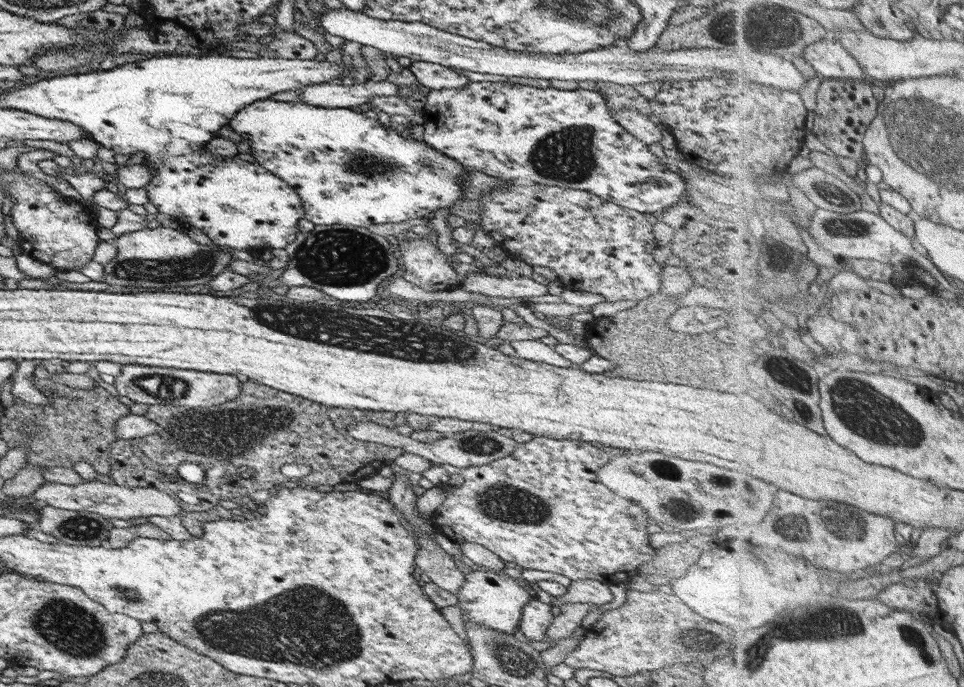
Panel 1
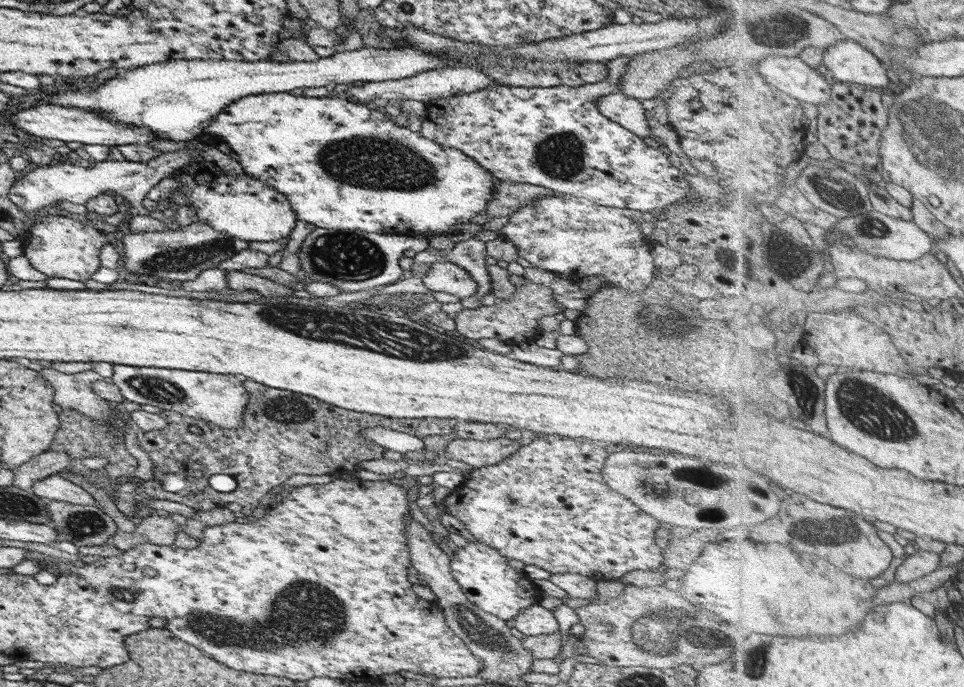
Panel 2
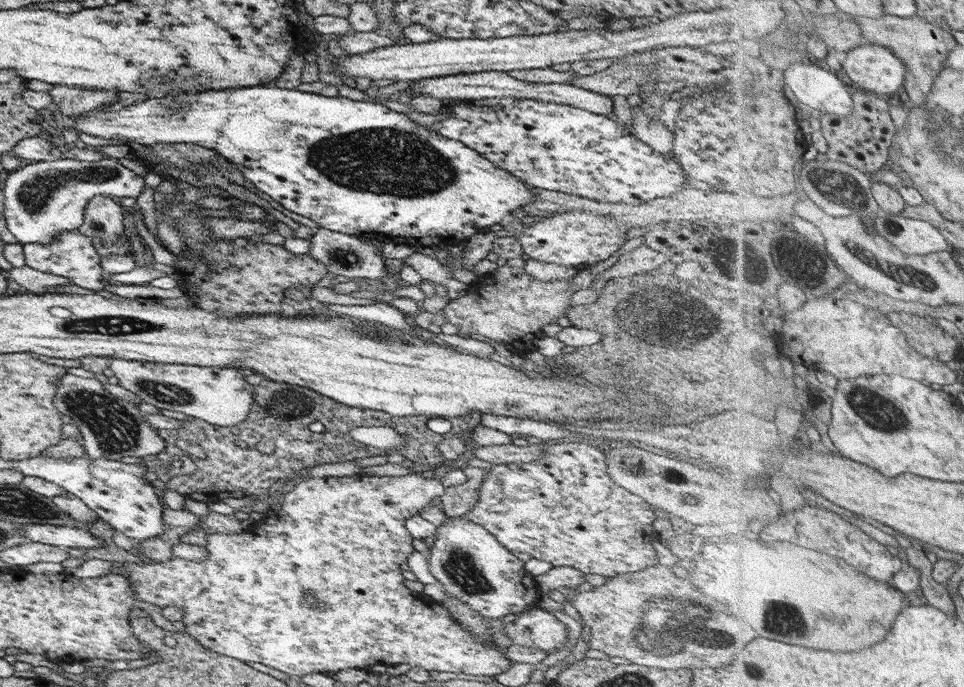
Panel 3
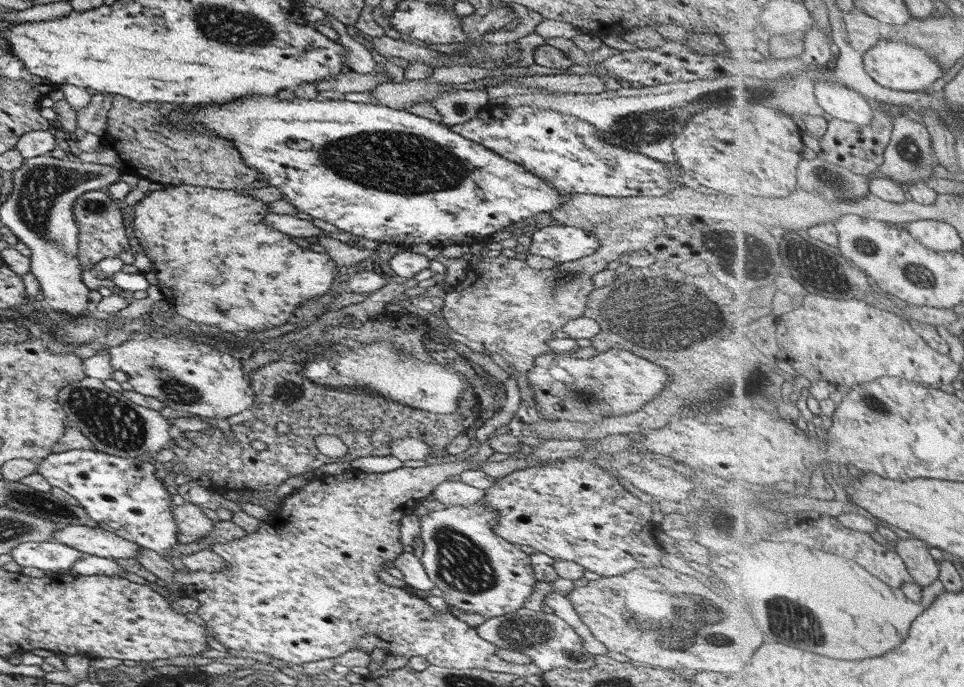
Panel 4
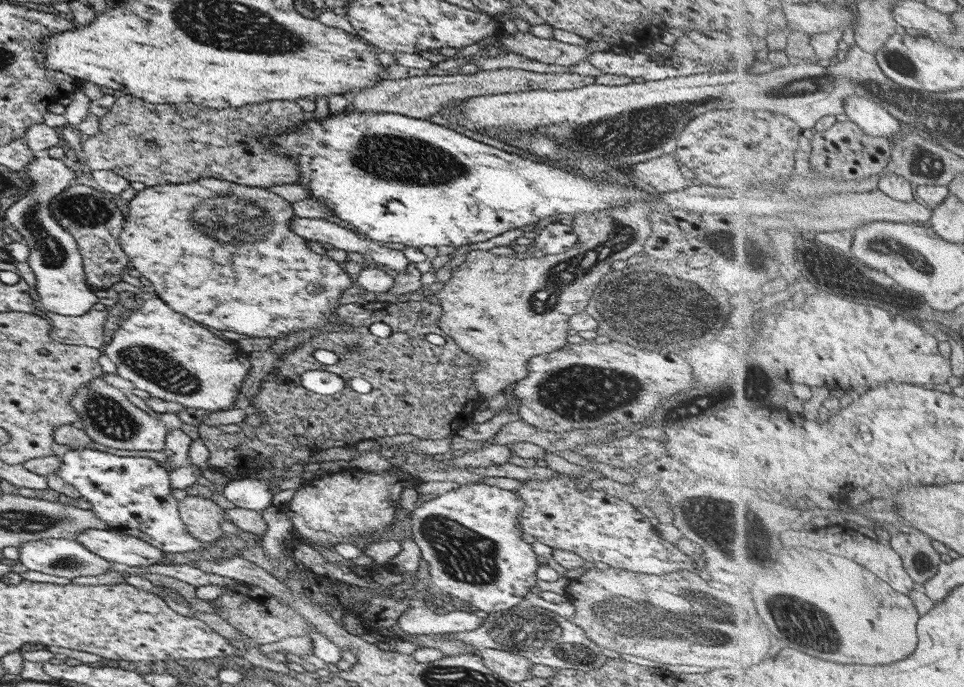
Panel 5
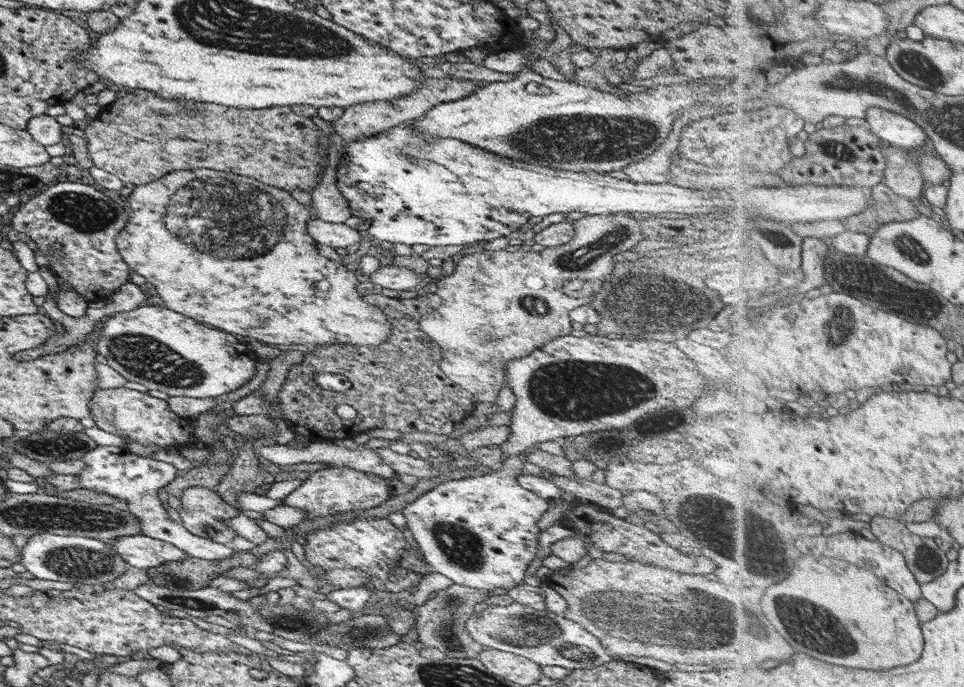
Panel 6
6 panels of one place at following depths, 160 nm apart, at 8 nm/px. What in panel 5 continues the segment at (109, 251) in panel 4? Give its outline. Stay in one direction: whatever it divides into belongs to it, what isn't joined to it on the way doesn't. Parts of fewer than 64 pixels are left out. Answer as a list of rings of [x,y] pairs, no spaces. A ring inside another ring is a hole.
[[[73,183],[49,201],[48,209],[58,226],[67,231],[75,241],[77,251],[82,259],[82,270],[87,287],[91,290],[108,289],[111,285],[122,281],[119,279],[121,273],[129,268],[129,257],[119,247],[119,232],[121,232],[124,219],[111,199],[103,197],[103,194],[91,187]]]

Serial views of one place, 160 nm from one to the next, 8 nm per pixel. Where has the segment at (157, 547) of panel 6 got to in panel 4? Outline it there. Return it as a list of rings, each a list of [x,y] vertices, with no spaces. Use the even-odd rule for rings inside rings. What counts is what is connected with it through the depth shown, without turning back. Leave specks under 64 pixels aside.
[[[67,525],[58,528],[52,538],[80,553],[99,558],[136,558],[140,551],[138,544],[98,527]]]

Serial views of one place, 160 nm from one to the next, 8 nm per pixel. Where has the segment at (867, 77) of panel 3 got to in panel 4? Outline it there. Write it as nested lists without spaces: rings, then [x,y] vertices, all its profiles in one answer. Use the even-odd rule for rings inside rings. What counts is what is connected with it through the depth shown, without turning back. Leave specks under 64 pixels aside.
[[[881,39],[874,48],[864,54],[867,72],[885,88],[892,88],[898,91],[919,92],[933,86],[937,80],[945,76],[945,69],[940,62],[931,56],[903,41]]]

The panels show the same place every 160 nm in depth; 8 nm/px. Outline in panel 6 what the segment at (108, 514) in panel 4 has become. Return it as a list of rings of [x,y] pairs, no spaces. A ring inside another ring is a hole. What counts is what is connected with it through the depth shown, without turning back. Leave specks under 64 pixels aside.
[[[95,445],[95,448],[86,452],[79,460],[84,464],[77,474],[79,487],[118,498],[120,501],[116,503],[132,512],[133,518],[137,520],[141,535],[168,542],[195,560],[207,559],[220,564],[222,561],[233,558],[234,551],[230,545],[191,535],[181,524],[171,522],[168,515],[165,514],[165,509],[161,507],[161,503],[157,499],[157,490],[180,474],[173,465],[154,460],[151,457],[140,457],[137,453],[119,451],[119,448],[115,446],[99,445]]]

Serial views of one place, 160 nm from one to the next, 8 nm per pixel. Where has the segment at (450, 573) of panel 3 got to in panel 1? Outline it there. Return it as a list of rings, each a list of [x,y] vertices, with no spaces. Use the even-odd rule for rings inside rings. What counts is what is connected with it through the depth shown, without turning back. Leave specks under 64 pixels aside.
[[[485,568],[471,569],[468,574],[464,574],[462,585],[458,588],[456,596],[462,620],[465,616],[485,628],[510,635],[519,629],[518,622],[522,608],[533,598],[524,587],[517,585],[517,582],[505,575],[503,571]]]

